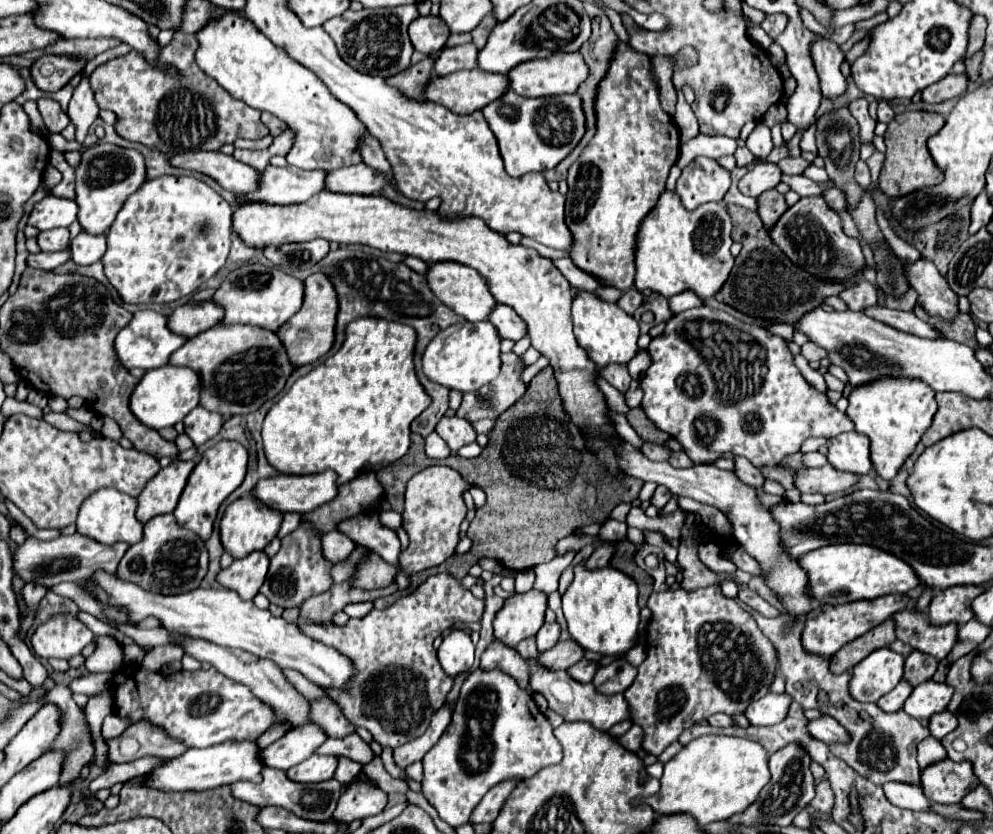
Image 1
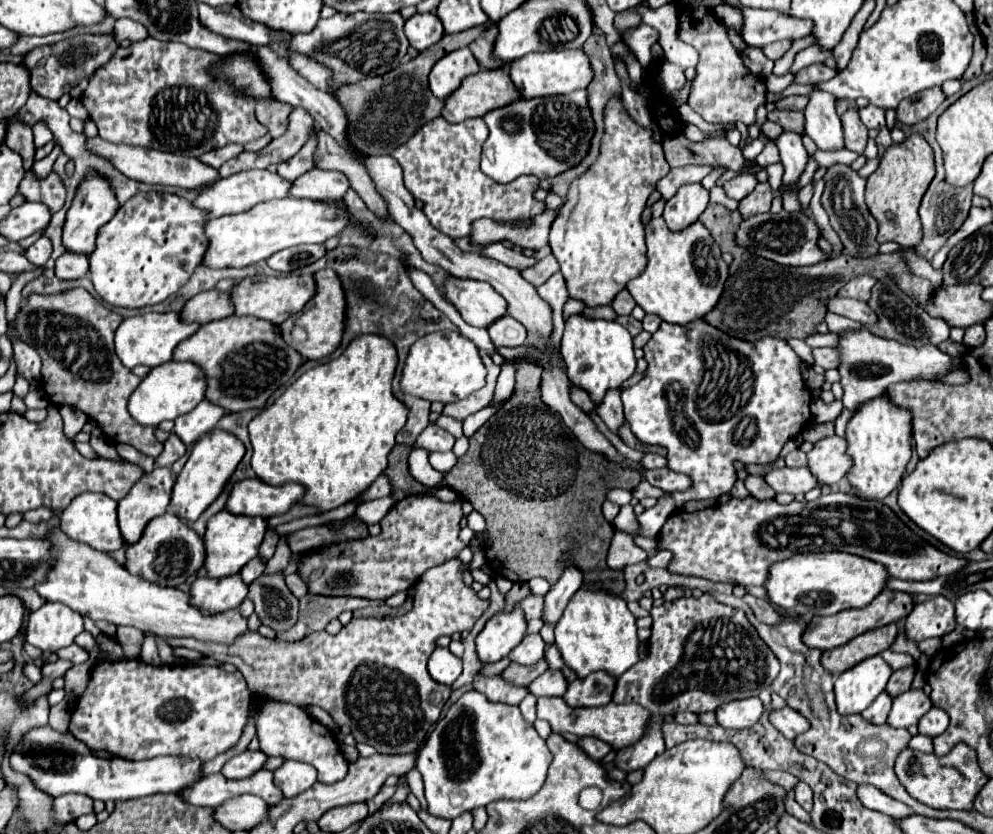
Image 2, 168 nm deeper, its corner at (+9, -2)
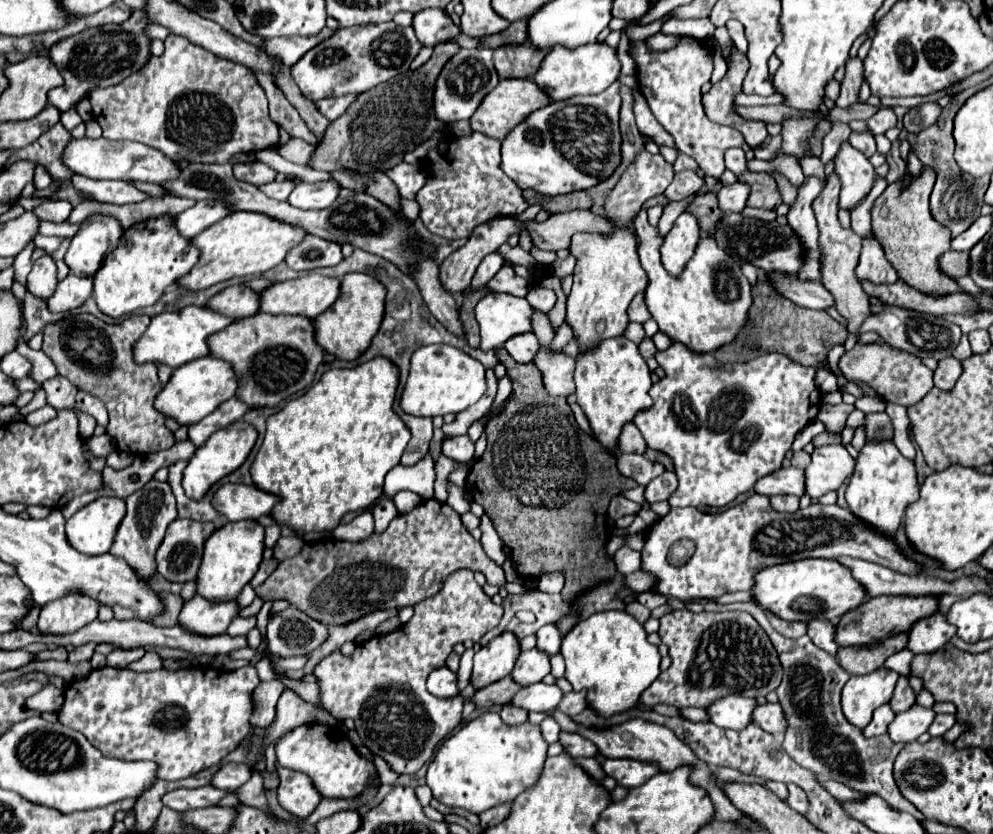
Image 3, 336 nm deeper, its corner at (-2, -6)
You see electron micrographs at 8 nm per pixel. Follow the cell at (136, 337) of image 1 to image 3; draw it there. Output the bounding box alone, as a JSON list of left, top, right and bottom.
[133,306,233,368]

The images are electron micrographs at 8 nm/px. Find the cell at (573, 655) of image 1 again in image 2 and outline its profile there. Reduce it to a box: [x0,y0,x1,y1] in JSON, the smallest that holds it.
[500,660,548,686]

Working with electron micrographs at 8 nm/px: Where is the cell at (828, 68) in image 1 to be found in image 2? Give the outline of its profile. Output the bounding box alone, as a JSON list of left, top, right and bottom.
[804,92,844,150]

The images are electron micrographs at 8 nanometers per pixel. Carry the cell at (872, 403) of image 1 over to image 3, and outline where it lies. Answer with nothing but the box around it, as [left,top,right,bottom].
[845,440,919,536]

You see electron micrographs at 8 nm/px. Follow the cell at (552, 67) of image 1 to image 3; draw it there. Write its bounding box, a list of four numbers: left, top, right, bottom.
[533,44,619,100]

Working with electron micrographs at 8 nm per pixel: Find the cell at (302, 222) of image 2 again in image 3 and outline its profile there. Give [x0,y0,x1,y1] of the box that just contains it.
[179,212,309,290]

